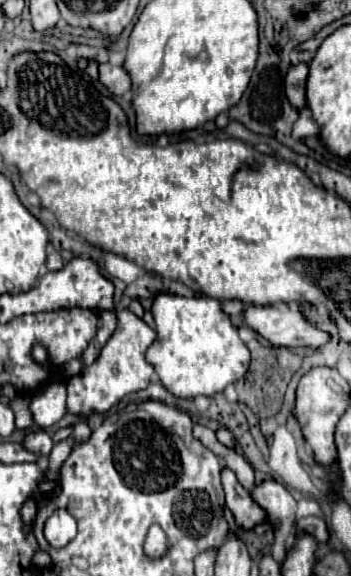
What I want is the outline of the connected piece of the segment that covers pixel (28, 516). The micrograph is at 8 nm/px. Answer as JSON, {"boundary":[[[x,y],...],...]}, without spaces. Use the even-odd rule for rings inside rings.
{"boundary":[[[36,499],[28,501],[28,505],[24,505],[24,509],[21,509],[20,514],[24,521],[24,529],[28,531],[34,521],[34,513],[36,513]]]}

